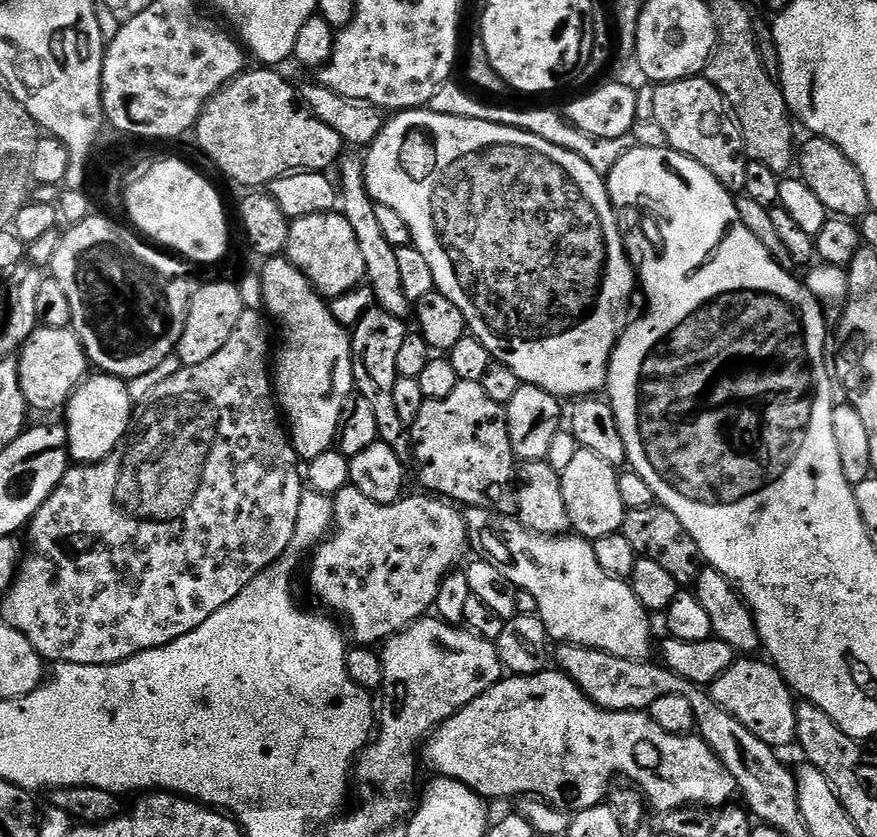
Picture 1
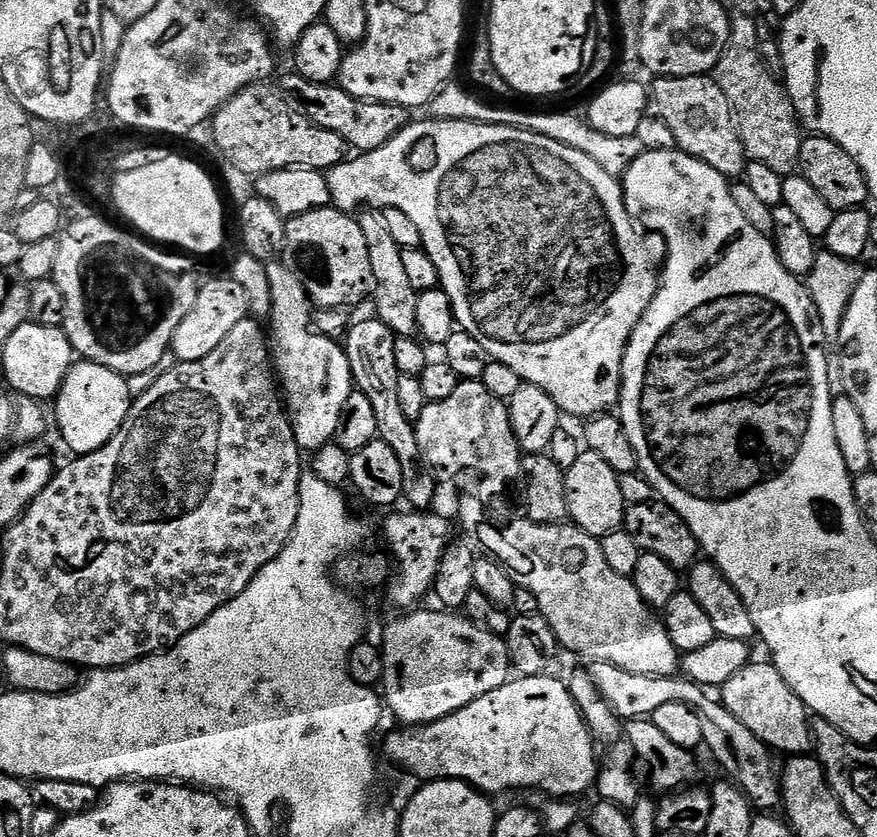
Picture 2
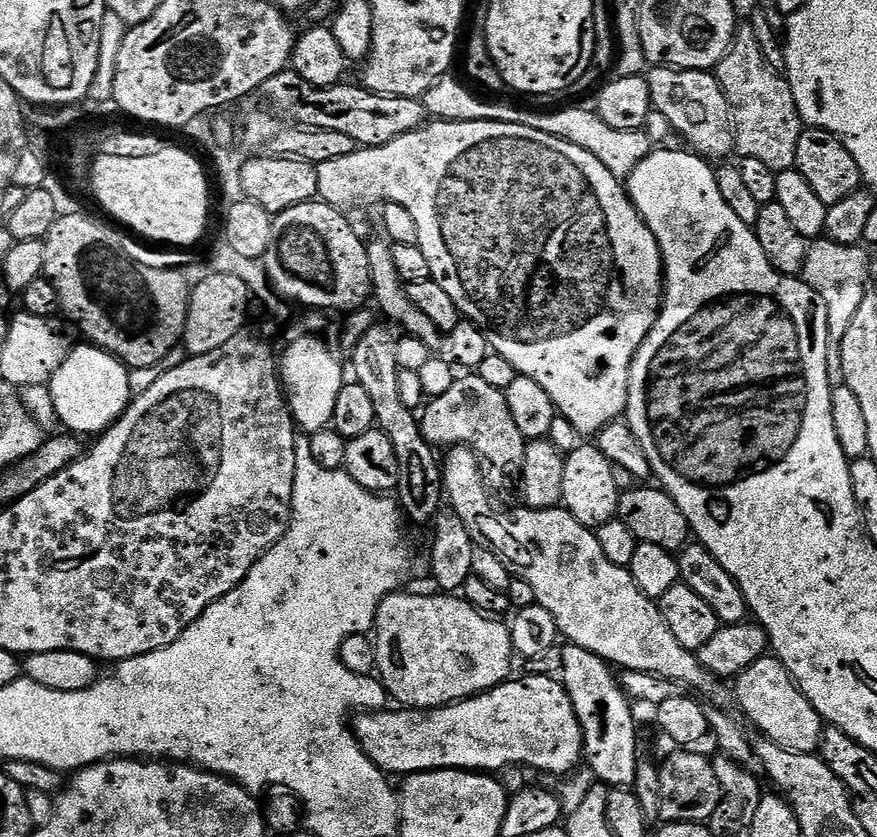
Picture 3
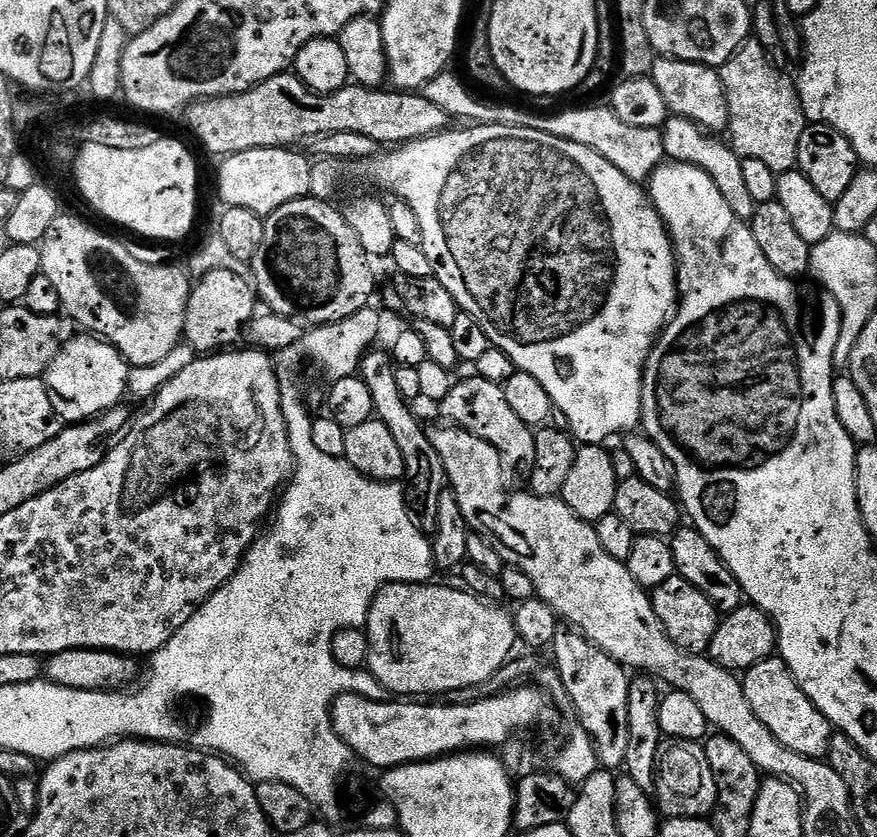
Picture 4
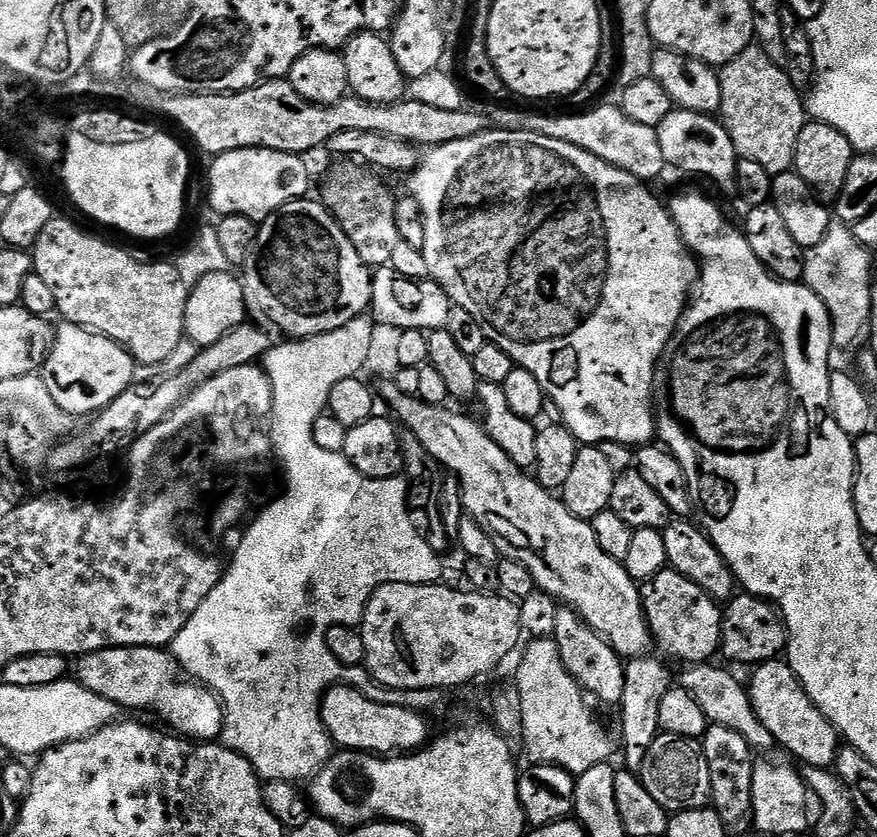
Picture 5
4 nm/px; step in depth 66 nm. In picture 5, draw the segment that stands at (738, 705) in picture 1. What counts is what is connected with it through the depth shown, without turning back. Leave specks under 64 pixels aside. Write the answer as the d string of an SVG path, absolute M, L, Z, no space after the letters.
M787 659L767 660L753 672L756 673L752 676L752 684L750 680L747 685L748 696L752 699L752 705L762 722L762 726L766 726L766 730L770 730L770 734L776 740L777 745L781 749L784 747L790 755L797 756L802 762L801 765L810 768L831 769L836 763L836 753L842 747L842 737L836 731L836 727L828 721L826 714L822 714L822 710L818 710L816 703L806 694L806 690L800 685L800 680L794 674L792 667L789 666Z

